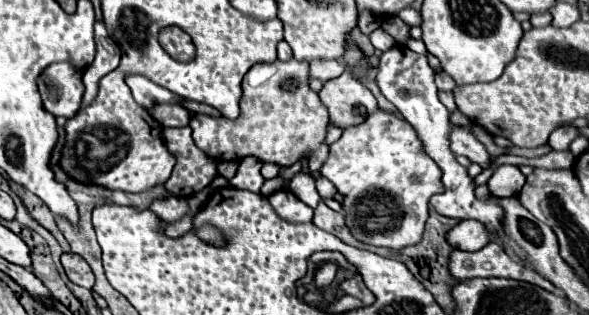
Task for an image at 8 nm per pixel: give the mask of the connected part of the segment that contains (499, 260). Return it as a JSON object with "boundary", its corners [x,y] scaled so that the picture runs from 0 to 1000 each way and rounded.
{"boundary":[[[839,765],[805,803],[788,803],[788,797],[767,803],[764,867],[781,892],[801,879],[862,879],[862,886],[879,886],[913,905],[937,930],[944,924],[944,911],[930,886],[924,886],[920,873],[913,873],[910,860],[890,841],[873,835],[873,822],[859,810],[859,797]]]}

